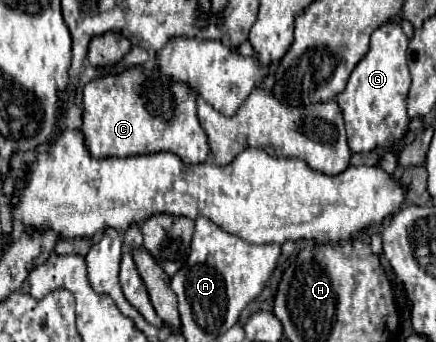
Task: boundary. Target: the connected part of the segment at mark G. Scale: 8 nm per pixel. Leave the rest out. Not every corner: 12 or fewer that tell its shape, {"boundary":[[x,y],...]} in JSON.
{"boundary":[[399,22],[337,96],[349,148],[371,152],[405,136],[411,84]]}

